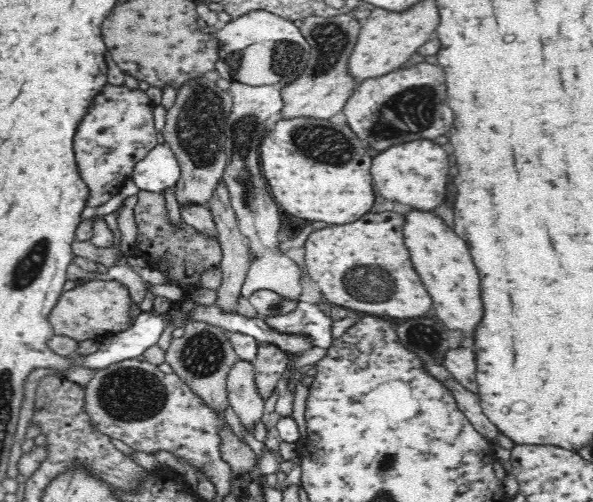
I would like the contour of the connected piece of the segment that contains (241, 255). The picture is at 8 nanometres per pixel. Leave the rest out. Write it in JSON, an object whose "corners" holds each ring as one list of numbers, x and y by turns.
{"corners":[[220,180,212,199,208,202,210,212,214,217,218,229,218,243,222,249,222,256,219,267,222,269,222,284,217,288,216,307,224,312,236,312,238,310,238,297,241,295,241,286,244,284,248,269,250,268,250,247,249,242,240,232,239,224,234,210,231,206,229,192,225,182]]}

